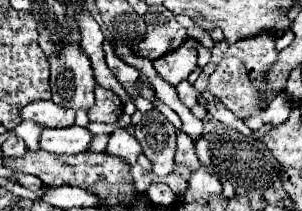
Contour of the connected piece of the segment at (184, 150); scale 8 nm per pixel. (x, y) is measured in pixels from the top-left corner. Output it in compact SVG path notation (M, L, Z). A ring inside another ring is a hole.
M185 132L177 134L177 154L175 154L175 162L177 164L185 164L189 168L189 172L197 172L201 168L199 158L195 154L195 146L191 142L191 138Z

